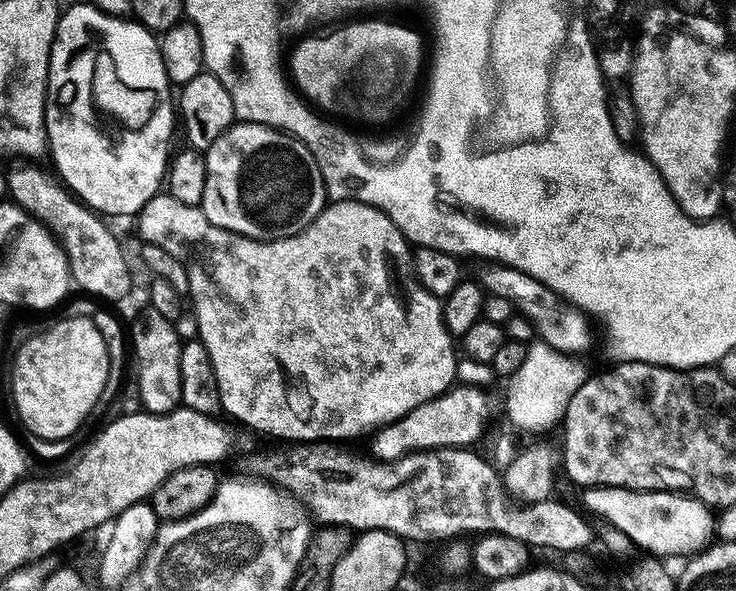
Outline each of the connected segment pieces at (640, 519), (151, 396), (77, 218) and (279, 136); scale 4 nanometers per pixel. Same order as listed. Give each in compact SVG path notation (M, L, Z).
M586 488L579 494L581 495L581 502L585 504L583 507L593 517L595 517L594 515L601 516L605 520L603 522L605 525L617 528L626 538L631 540L636 548L637 546L645 548L646 551L644 552L653 557L680 556L683 552L695 554L701 551L714 536L714 516L708 505L687 494L679 492L632 492L629 488Z
M144 306L130 324L130 344L138 360L136 379L141 405L145 411L160 415L172 412L179 407L181 396L181 338L176 332L175 323L154 310Z
M30 160L16 162L4 174L8 184L7 193L13 203L43 221L58 237L67 254L73 283L94 298L120 300L126 297L134 285L134 279L123 256L121 241L104 224L103 217L83 201L77 200L51 171L46 172Z
M233 123L206 150L204 161L206 190L199 207L203 208L206 218L210 218L214 226L222 226L255 240L278 240L282 236L301 232L326 207L326 193L318 162L314 162L310 150L300 140L286 132L279 132L277 128L268 128L265 124Z

